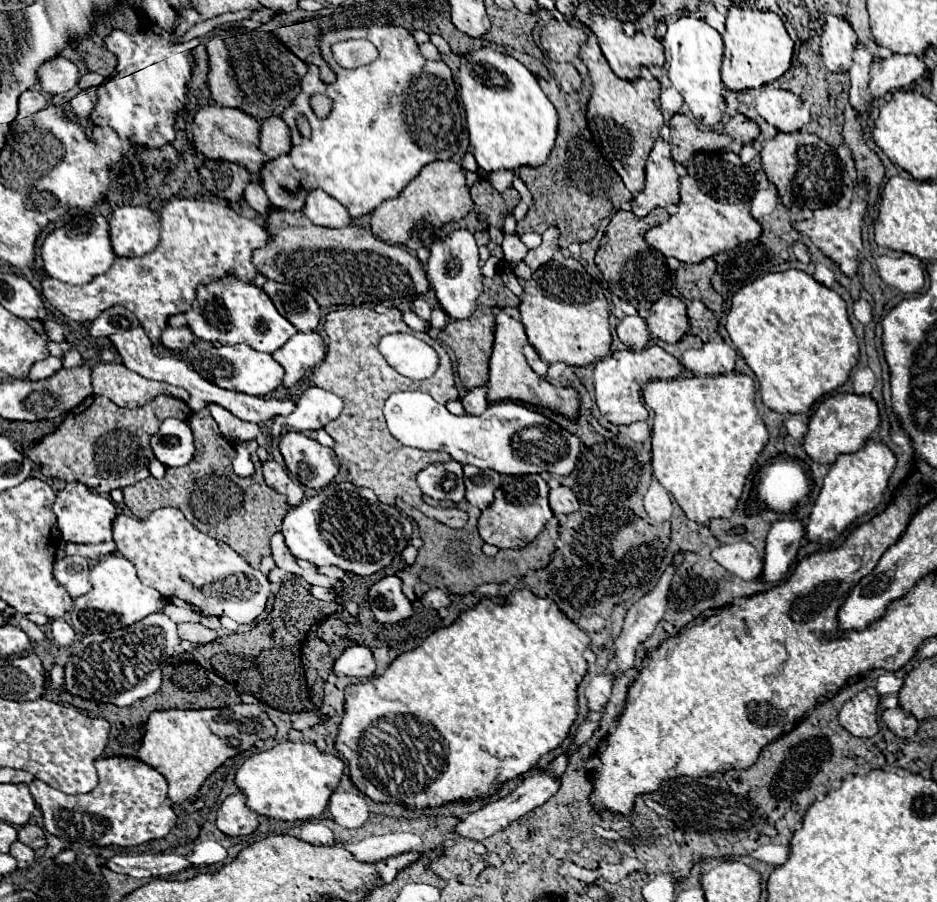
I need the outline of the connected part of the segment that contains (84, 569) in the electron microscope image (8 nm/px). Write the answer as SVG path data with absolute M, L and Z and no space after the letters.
M67 556L55 562L53 576L71 598L79 598L91 590L89 584L89 562L83 556Z

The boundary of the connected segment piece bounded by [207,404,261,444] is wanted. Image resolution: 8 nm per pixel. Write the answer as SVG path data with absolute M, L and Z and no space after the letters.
M209 404L207 410L209 410L211 416L215 418L215 422L219 424L221 434L223 434L229 442L233 442L233 444L241 444L241 442L256 439L256 437L261 434L261 429L258 425L235 418L229 410L217 408L217 404Z

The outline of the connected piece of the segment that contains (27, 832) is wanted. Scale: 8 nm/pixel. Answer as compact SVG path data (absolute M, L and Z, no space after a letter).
M25 824L19 828L19 834L17 834L17 840L23 842L25 846L29 848L41 848L41 846L47 846L47 838L45 838L45 832L43 828L39 828L37 824Z

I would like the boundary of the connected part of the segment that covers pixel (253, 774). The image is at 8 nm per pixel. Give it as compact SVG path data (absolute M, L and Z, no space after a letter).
M281 742L247 758L235 772L235 784L247 796L247 806L255 814L281 822L295 822L319 818L323 814L341 774L343 762L337 756L317 750L315 744Z

